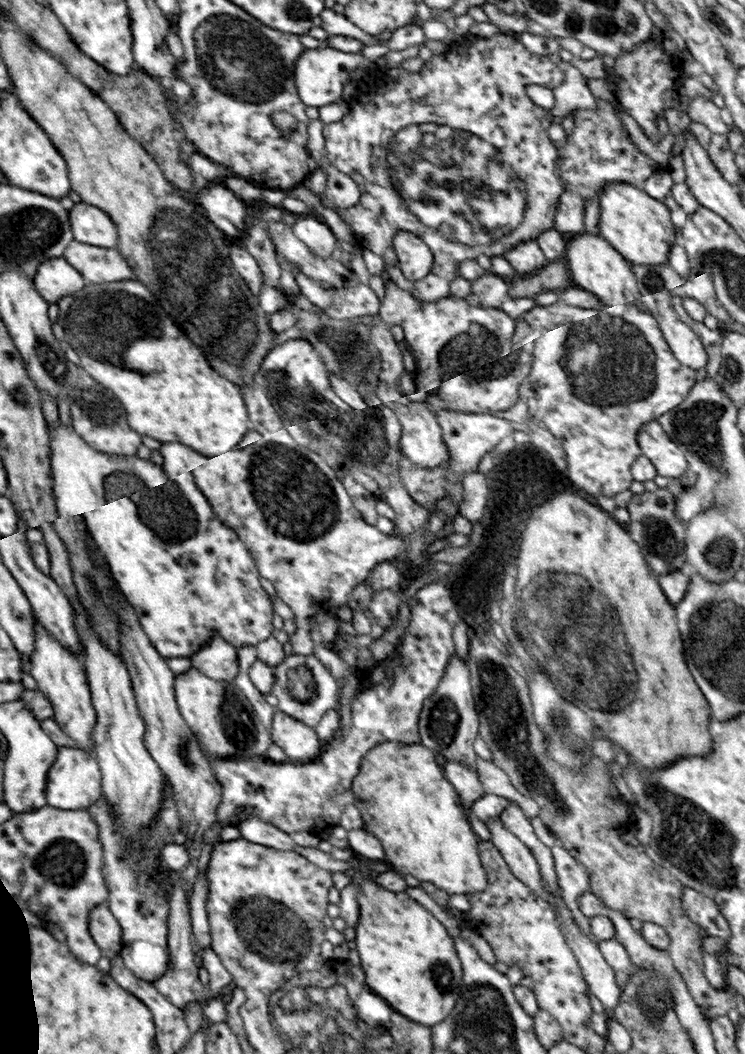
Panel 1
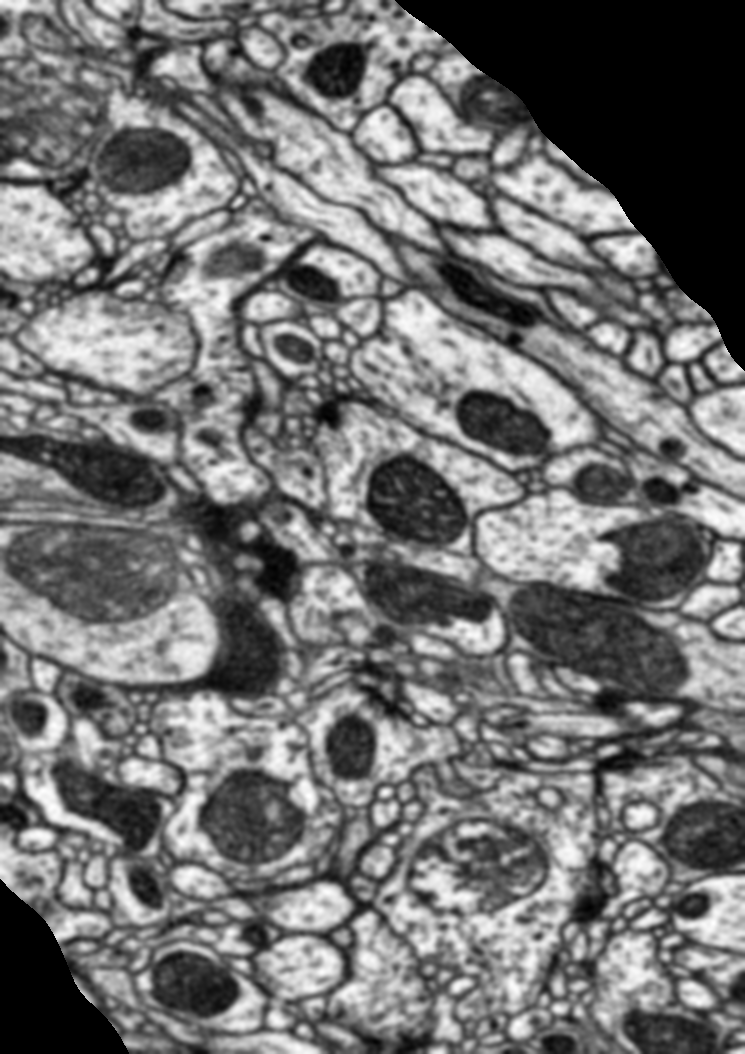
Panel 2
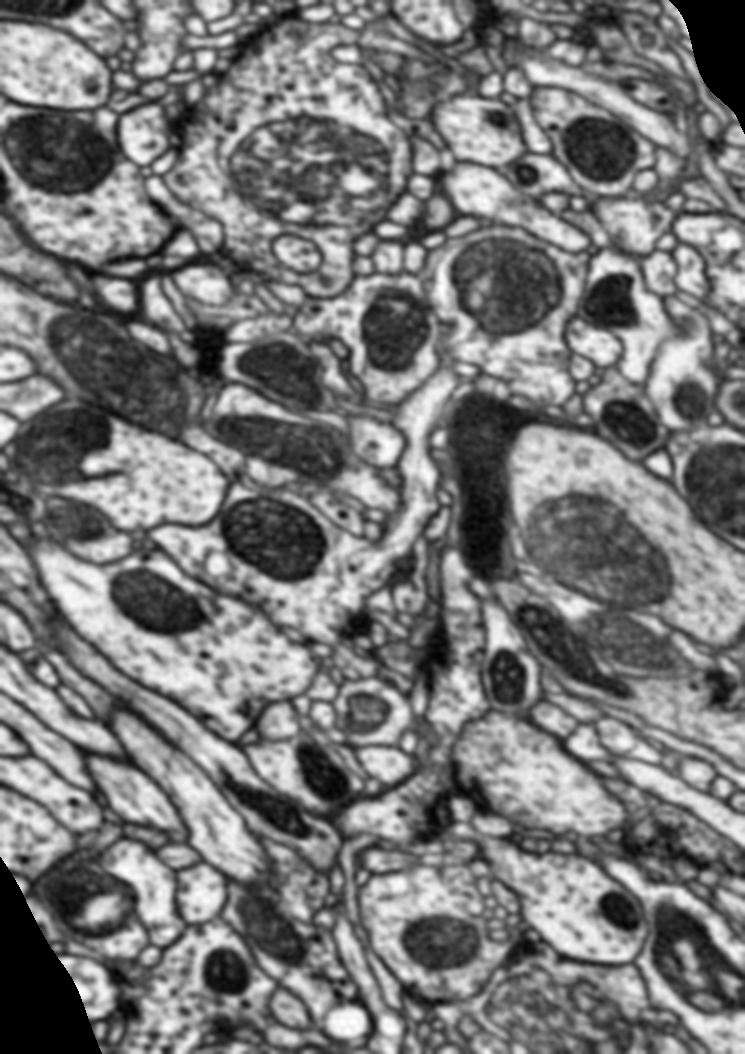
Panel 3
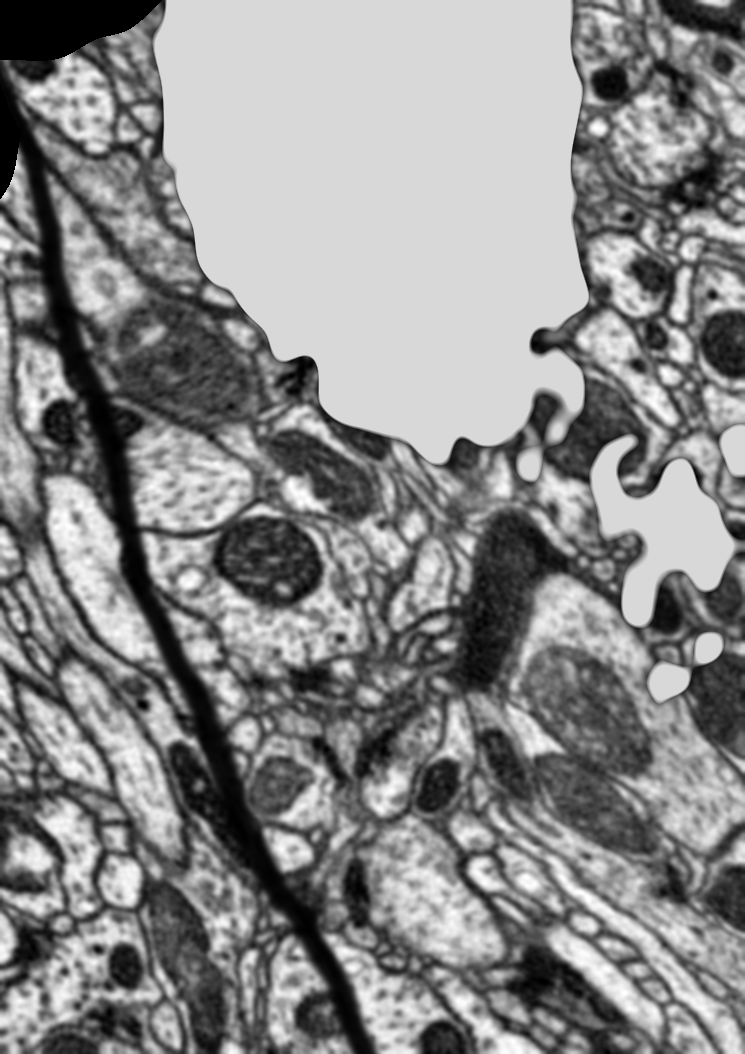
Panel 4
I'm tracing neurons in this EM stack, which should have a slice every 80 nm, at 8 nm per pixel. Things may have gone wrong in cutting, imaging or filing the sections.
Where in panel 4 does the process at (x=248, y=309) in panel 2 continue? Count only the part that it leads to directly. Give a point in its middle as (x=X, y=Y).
(x=287, y=853)

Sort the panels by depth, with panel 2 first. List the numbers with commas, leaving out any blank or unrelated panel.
2, 1, 3, 4

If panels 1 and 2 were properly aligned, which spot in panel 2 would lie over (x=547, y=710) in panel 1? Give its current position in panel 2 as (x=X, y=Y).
(x=70, y=502)

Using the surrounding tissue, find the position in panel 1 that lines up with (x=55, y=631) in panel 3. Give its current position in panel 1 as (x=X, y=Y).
(x=30, y=490)

